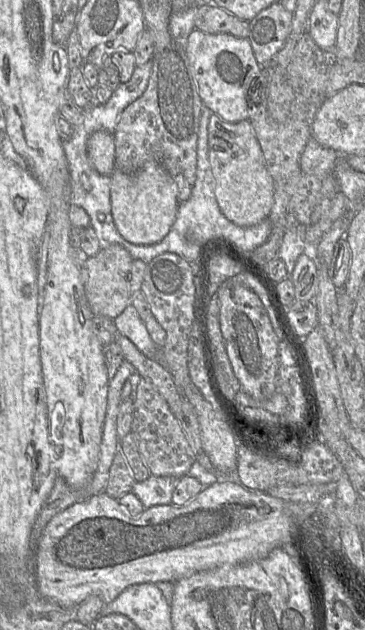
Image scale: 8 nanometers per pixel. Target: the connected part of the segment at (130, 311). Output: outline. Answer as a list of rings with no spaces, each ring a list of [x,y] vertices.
[[[132,305],[127,306],[113,322],[118,333],[126,337],[145,357],[157,360],[158,346],[151,340],[143,320]]]

